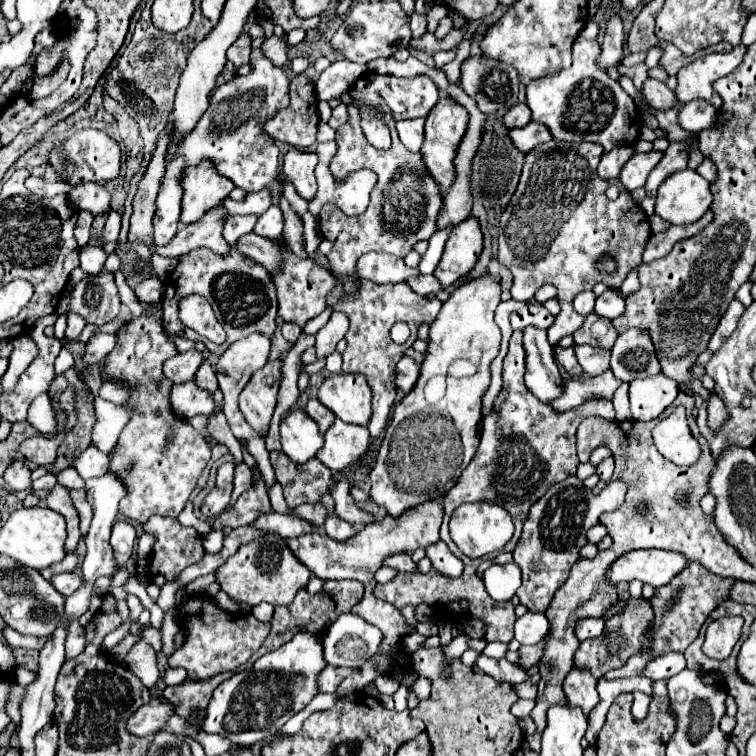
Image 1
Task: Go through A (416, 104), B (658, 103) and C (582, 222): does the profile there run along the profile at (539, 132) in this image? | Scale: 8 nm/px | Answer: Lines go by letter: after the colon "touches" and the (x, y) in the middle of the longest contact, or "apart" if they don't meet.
A: apart
B: apart
C: touches (539, 145)

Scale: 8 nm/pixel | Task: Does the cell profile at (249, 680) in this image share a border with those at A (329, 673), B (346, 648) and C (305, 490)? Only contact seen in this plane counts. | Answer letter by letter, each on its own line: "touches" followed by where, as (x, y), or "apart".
A: touches (318, 677)
B: touches (323, 650)
C: apart

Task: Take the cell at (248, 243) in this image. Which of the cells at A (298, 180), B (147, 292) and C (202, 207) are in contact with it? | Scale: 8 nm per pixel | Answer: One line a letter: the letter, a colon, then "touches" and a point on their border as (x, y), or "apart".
A: apart
B: apart
C: apart

